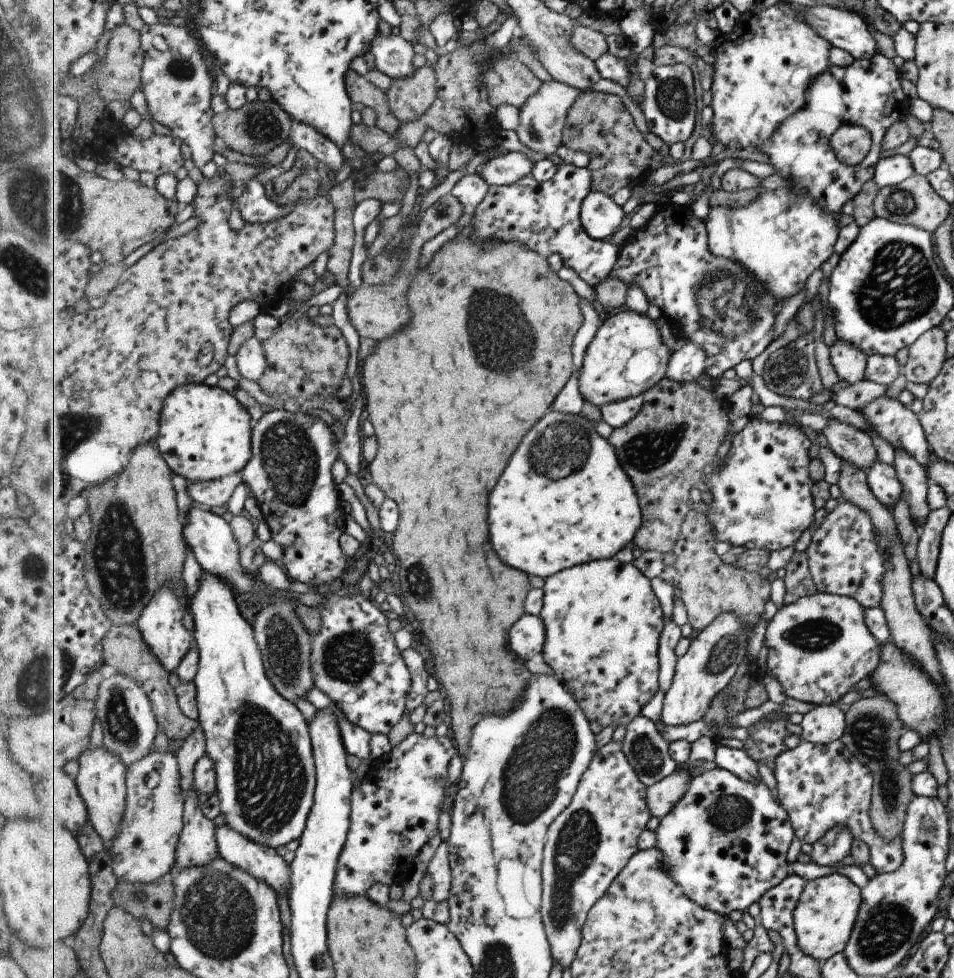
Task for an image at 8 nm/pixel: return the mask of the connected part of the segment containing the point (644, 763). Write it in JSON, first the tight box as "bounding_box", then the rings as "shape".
{"bounding_box":[624,717,679,787],"shape":[[[637,717],[627,727],[624,751],[648,787],[675,774],[679,763],[671,752],[671,742],[660,733],[654,720]]]}

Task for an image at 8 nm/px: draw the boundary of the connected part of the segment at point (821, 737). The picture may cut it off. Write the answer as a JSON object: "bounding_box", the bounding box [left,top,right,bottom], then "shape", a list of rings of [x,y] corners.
{"bounding_box":[802,705,846,744],"shape":[[[819,705],[805,715],[802,739],[813,744],[835,743],[846,734],[846,712],[837,705]]]}

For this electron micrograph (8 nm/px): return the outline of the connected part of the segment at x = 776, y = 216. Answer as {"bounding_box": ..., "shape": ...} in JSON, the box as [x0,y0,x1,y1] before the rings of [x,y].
{"bounding_box":[706,187,840,307],"shape":[[[791,187],[777,190],[761,191],[758,199],[745,208],[711,208],[706,220],[711,252],[716,257],[730,261],[739,261],[771,290],[779,307],[802,290],[806,291],[812,273],[824,265],[824,262],[835,254],[838,243],[840,224],[839,215],[827,212],[811,195],[798,193]]]}

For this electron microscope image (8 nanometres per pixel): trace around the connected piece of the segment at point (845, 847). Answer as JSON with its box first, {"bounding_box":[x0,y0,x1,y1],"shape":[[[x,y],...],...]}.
{"bounding_box":[811,826,853,866],"shape":[[[842,826],[828,830],[822,839],[812,844],[811,861],[818,866],[833,866],[851,854],[853,838]]]}

